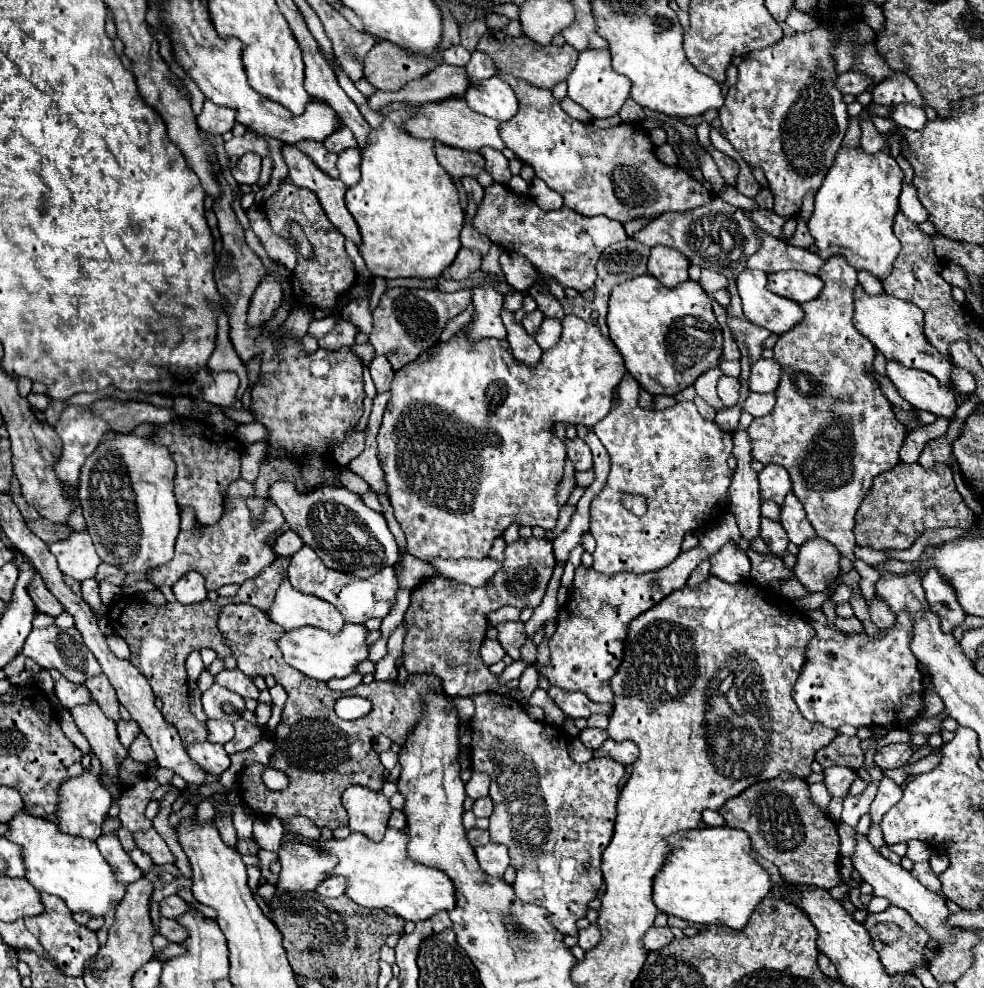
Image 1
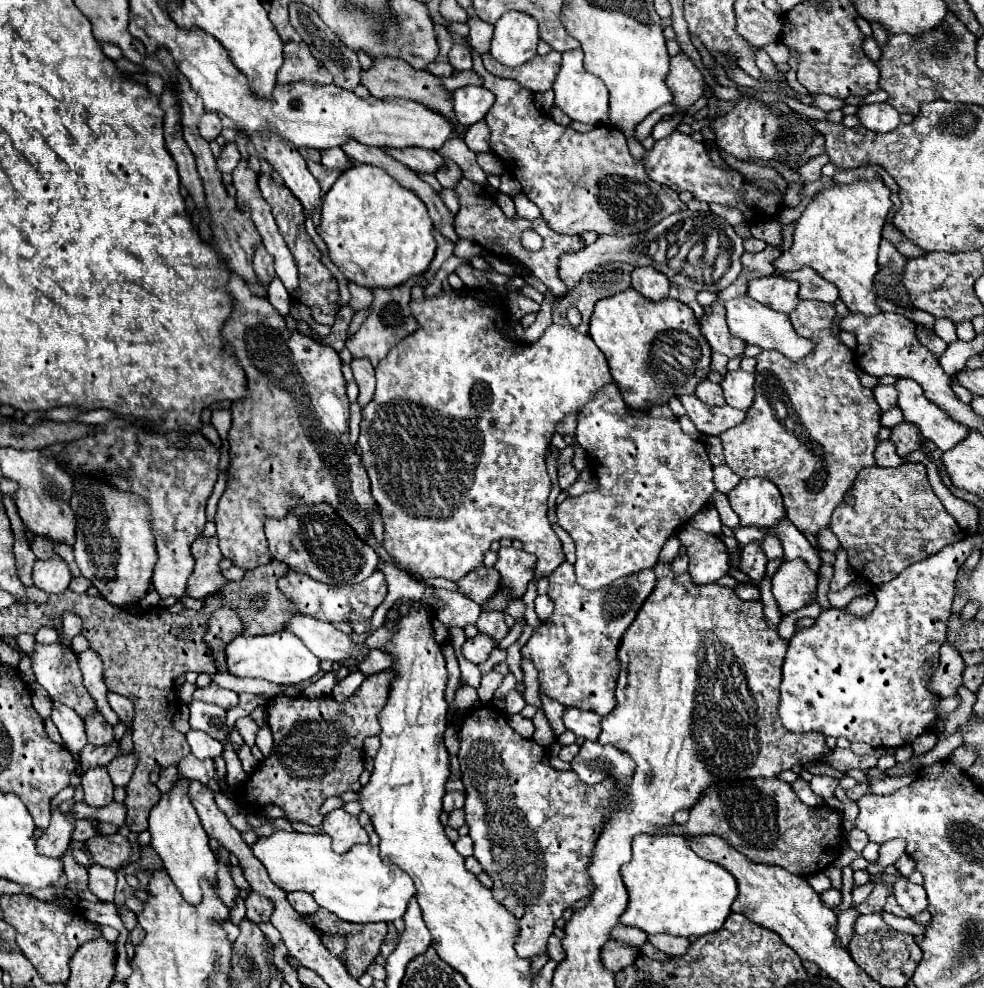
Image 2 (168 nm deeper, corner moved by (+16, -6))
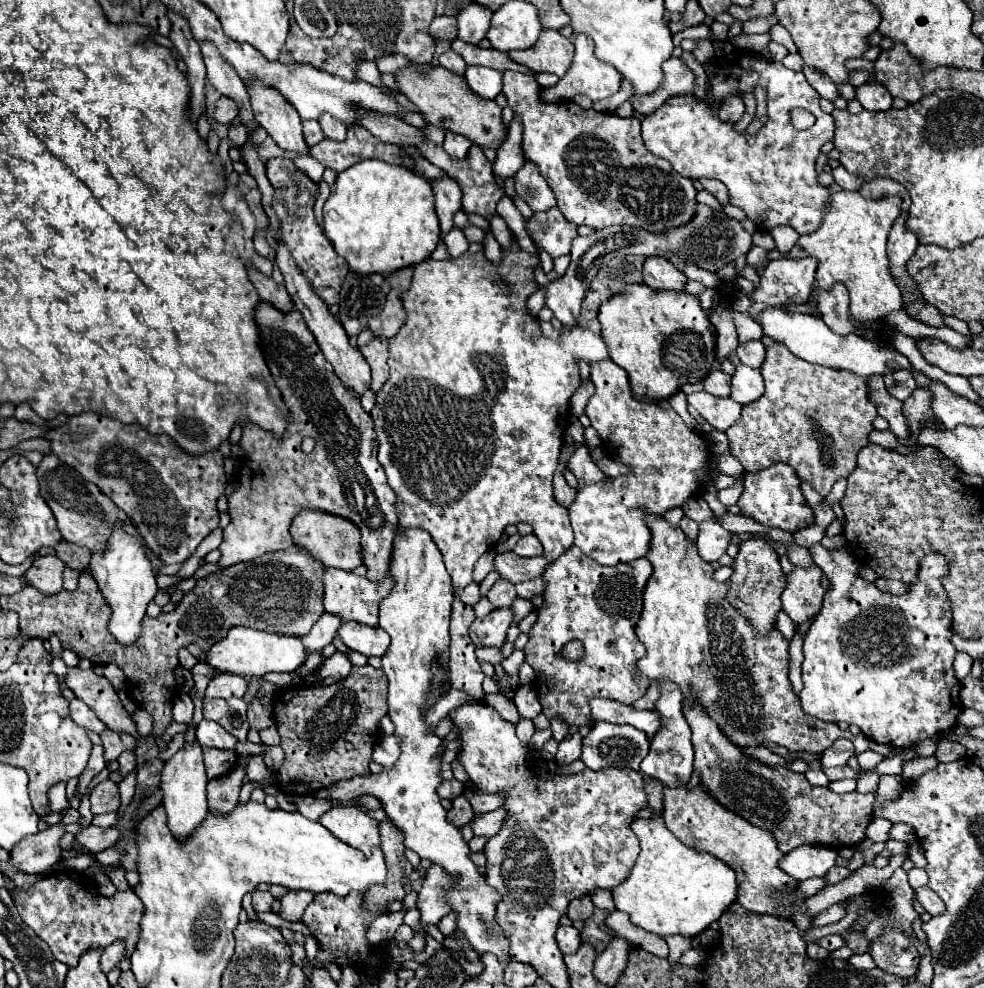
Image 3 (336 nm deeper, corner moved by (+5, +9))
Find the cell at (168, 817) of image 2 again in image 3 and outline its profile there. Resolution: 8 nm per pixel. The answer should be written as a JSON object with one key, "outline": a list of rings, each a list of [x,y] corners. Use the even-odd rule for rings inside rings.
{"outline":[[[197,741],[185,743],[183,749],[179,749],[169,761],[165,761],[161,773],[161,789],[165,791],[163,805],[167,811],[167,825],[179,841],[187,841],[195,831],[195,827],[201,825],[203,819],[207,817],[207,797],[205,797],[207,781],[209,779],[203,769],[203,753]]]}

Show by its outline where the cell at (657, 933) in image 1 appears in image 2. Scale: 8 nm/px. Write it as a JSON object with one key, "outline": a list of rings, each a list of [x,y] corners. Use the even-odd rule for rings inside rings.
{"outline":[[[608,940],[608,944],[602,948],[604,966],[612,972],[618,972],[620,968],[634,964],[636,958],[638,958],[638,950],[632,948],[630,944],[624,944],[618,940]]]}

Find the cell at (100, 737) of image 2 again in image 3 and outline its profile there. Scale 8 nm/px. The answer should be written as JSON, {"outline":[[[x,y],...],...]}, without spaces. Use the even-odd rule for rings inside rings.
{"outline":[[[109,729],[101,735],[101,741],[103,741],[105,761],[107,761],[107,763],[115,761],[123,751],[135,749],[135,745],[137,745],[137,741],[135,741],[131,735],[125,735],[125,733],[111,733]]]}

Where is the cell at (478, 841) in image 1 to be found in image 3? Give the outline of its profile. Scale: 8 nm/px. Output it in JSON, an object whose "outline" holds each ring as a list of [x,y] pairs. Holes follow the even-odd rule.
{"outline":[[[499,807],[491,813],[485,813],[481,819],[473,821],[473,833],[475,835],[485,835],[485,837],[493,837],[495,833],[499,833],[503,821],[507,817],[507,809]]]}

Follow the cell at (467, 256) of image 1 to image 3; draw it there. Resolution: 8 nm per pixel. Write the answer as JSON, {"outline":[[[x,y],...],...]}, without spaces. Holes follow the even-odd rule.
{"outline":[[[449,175],[433,179],[431,187],[435,193],[435,209],[441,223],[441,233],[447,235],[453,227],[453,213],[461,209],[461,189]]]}

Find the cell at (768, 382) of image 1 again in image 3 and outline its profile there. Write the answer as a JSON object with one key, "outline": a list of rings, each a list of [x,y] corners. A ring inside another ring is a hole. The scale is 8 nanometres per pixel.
{"outline":[[[737,365],[731,381],[731,399],[737,401],[739,405],[749,405],[755,399],[763,395],[763,379],[759,369],[751,369],[747,365]]]}

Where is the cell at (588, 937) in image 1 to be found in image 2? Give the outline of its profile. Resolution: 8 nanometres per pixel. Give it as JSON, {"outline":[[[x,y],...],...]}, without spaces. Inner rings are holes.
{"outline":[[[554,934],[548,940],[548,954],[550,954],[552,960],[558,960],[558,962],[562,962],[564,956],[566,956],[566,952],[562,948],[562,940],[558,936],[554,936]]]}

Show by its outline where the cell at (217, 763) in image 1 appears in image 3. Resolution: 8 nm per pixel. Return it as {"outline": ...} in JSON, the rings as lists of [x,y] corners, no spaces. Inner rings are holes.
{"outline":[[[203,747],[203,761],[205,761],[205,771],[207,771],[209,779],[217,779],[221,775],[227,775],[229,771],[233,771],[237,767],[235,751]]]}

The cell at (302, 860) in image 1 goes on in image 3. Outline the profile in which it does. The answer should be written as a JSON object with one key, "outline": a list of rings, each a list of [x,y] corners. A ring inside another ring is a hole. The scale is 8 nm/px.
{"outline":[[[253,891],[253,909],[255,911],[271,911],[271,903],[273,903],[273,895],[267,891]]]}

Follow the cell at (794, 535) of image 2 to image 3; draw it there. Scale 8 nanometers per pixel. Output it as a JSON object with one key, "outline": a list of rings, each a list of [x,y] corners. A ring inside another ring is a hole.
{"outline":[[[815,543],[811,549],[815,565],[829,579],[829,589],[823,599],[821,613],[813,619],[803,645],[803,691],[801,707],[807,715],[821,721],[847,721],[857,725],[865,737],[889,747],[913,747],[919,741],[937,741],[937,761],[949,763],[965,757],[965,747],[951,741],[947,729],[957,723],[963,703],[959,699],[961,681],[955,677],[953,659],[955,647],[951,645],[951,605],[943,593],[943,577],[947,575],[947,561],[939,553],[931,553],[921,561],[919,579],[905,595],[883,593],[875,583],[857,577],[859,563],[849,549],[825,549]]]}

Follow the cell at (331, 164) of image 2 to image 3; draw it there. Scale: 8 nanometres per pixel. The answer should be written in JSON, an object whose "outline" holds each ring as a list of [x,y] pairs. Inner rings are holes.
{"outline":[[[321,113],[321,115],[319,115],[319,125],[321,125],[325,137],[329,137],[329,139],[343,141],[343,137],[345,137],[345,133],[347,133],[347,125],[341,123],[339,119],[335,119],[335,117],[329,115],[329,113]]]}

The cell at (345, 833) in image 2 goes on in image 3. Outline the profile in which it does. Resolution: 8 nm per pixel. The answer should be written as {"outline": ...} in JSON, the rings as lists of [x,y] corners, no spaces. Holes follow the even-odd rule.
{"outline":[[[335,805],[327,813],[323,813],[319,821],[337,839],[367,853],[367,857],[371,857],[371,851],[381,845],[379,823],[357,807]]]}

